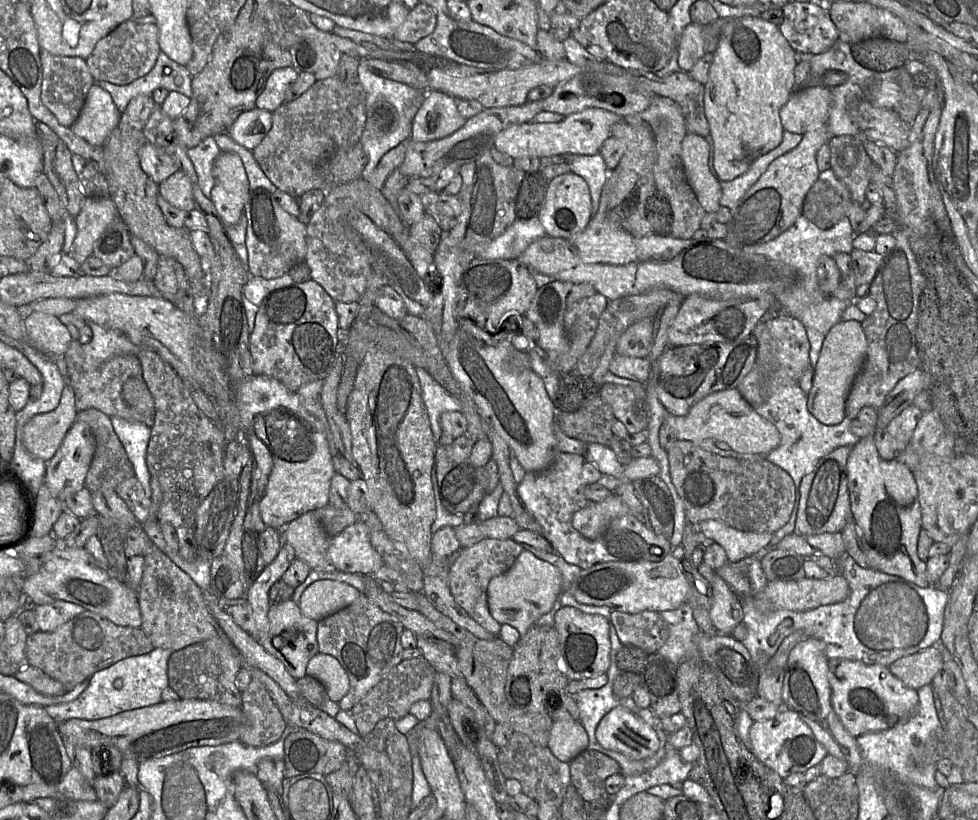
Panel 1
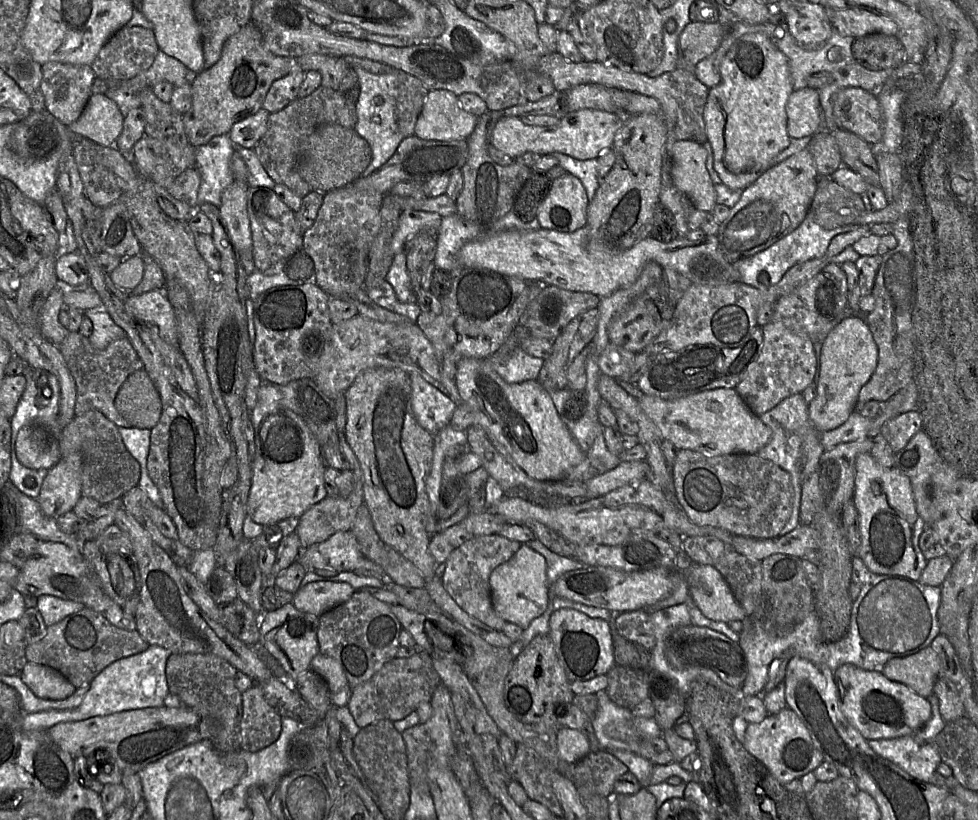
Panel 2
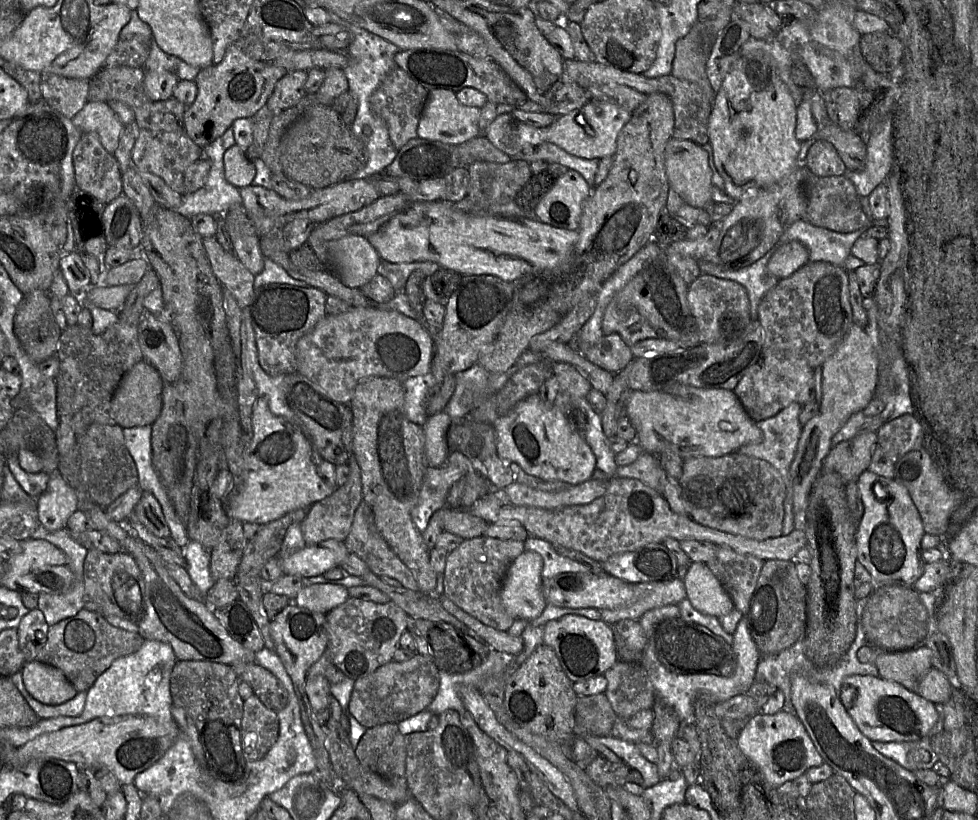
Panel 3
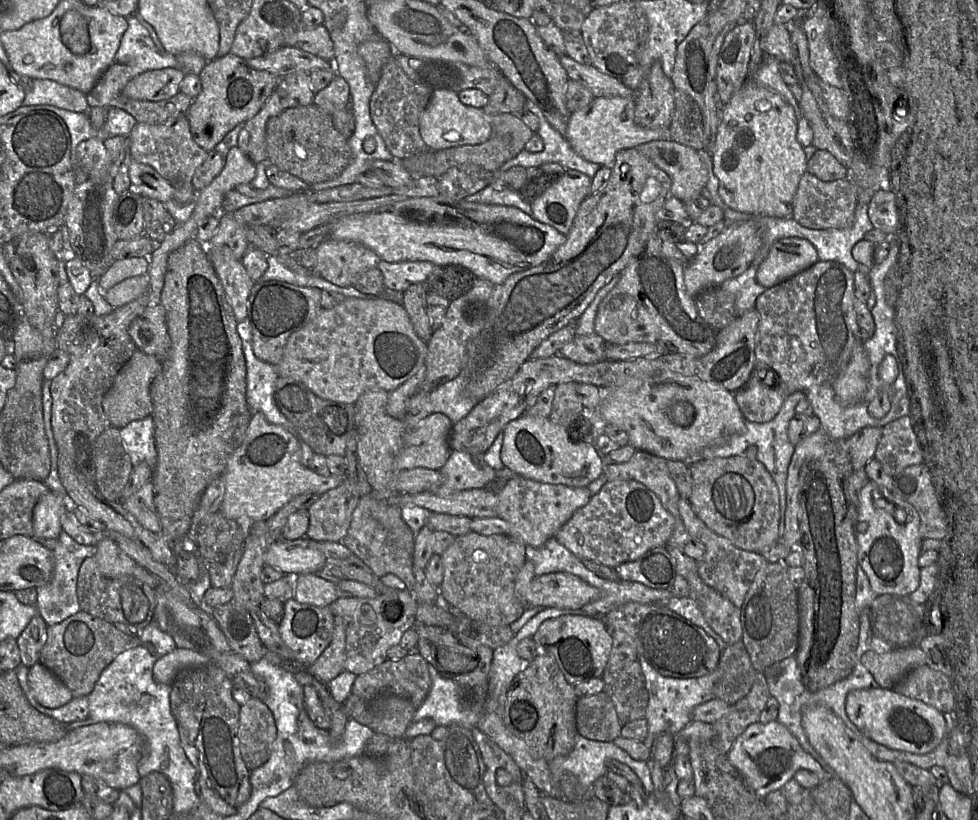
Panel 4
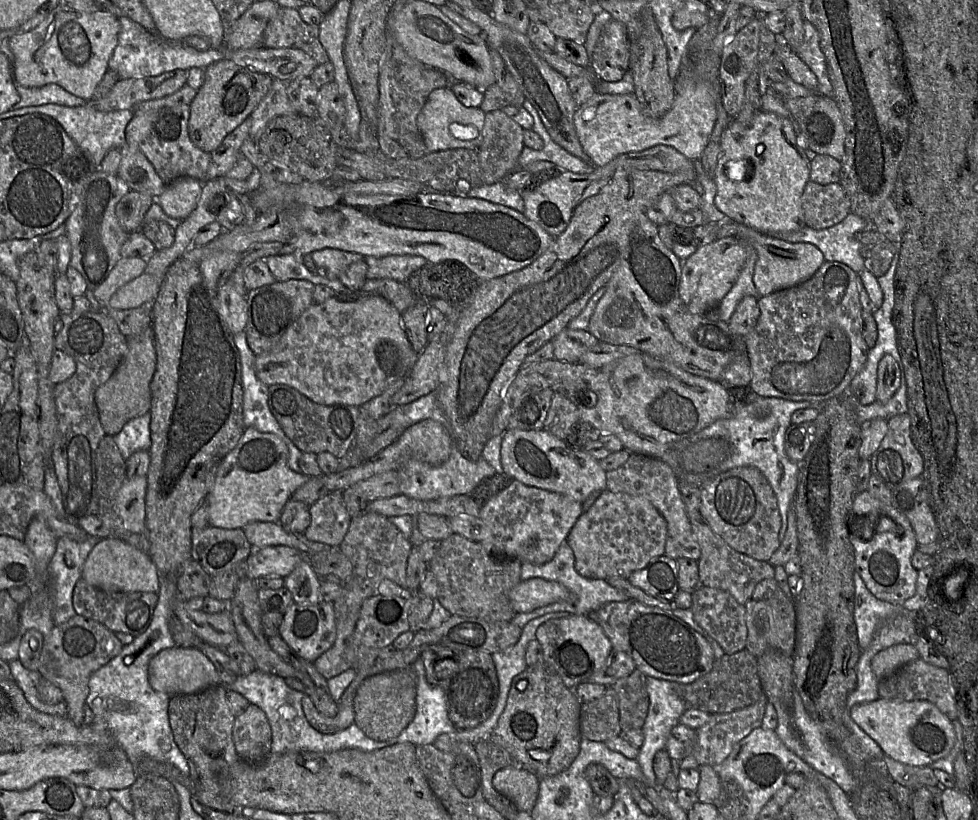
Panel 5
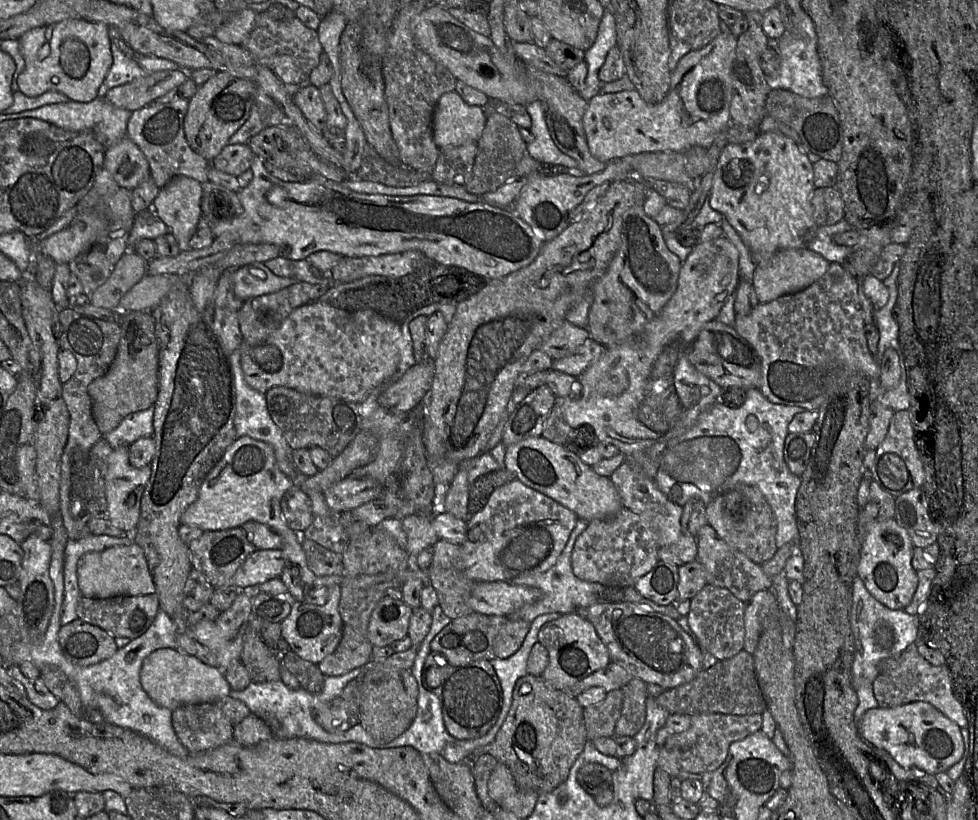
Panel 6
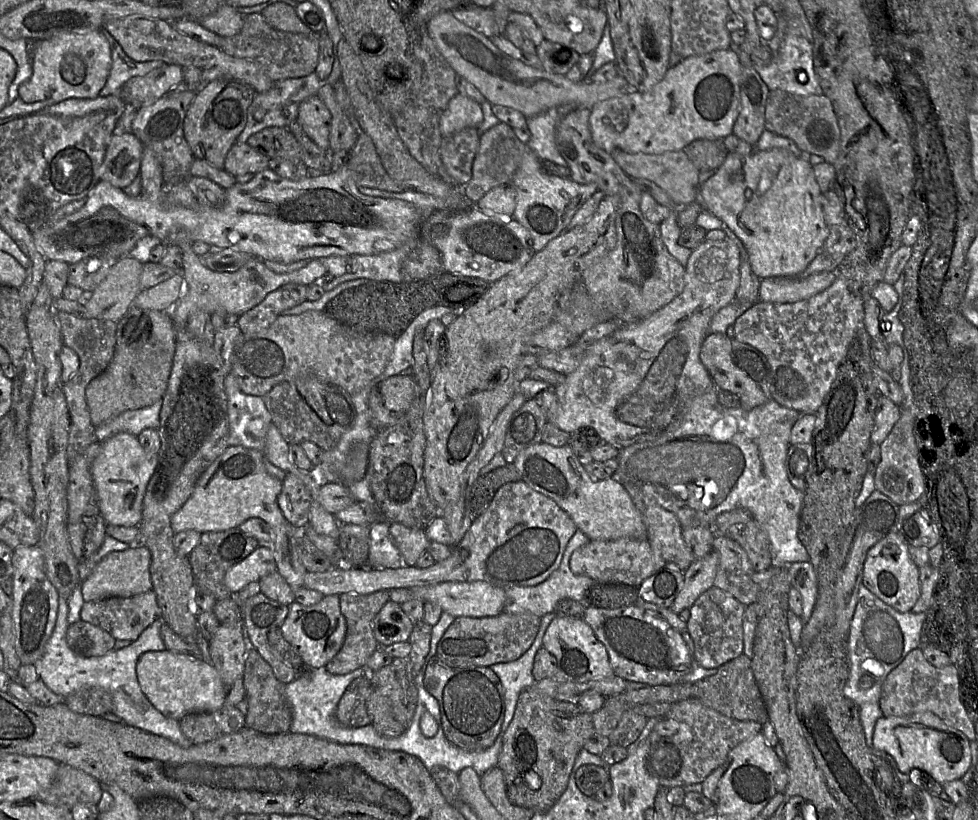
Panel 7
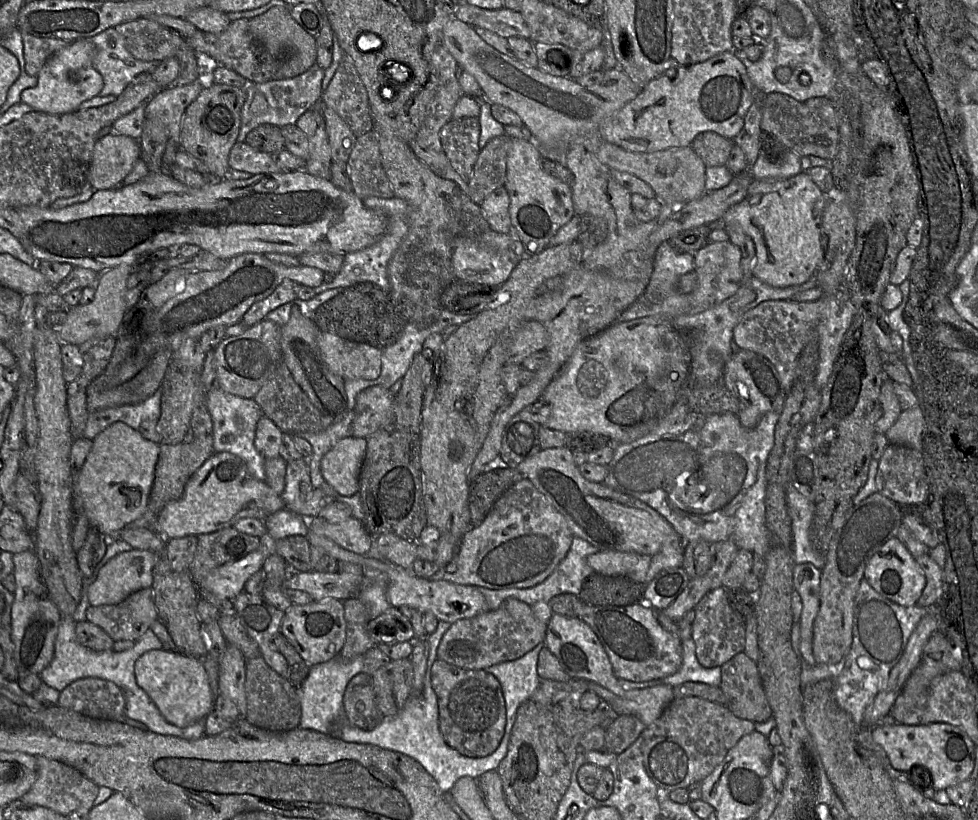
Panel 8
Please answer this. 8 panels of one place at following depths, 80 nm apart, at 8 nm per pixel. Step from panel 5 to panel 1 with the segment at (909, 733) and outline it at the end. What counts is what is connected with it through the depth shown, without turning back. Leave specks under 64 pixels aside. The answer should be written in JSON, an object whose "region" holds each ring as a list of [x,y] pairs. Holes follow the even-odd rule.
{"region":[[[832,659],[828,664],[831,702],[846,730],[855,738],[868,732],[892,728],[911,716],[917,709],[917,690],[905,685],[884,665],[869,665],[861,661]]]}

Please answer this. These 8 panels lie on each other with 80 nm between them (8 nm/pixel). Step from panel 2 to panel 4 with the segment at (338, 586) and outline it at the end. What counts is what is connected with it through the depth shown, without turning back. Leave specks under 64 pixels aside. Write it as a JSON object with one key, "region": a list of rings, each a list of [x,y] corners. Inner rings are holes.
{"region":[[[317,574],[296,576],[294,600],[298,603],[330,607],[339,598],[337,585],[321,579]]]}

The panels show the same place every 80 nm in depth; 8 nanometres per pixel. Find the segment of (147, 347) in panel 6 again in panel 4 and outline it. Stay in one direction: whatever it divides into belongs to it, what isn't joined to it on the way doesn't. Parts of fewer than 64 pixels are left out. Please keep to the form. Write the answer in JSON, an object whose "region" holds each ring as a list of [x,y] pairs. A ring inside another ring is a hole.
{"region":[[[137,349],[116,375],[112,386],[105,393],[102,406],[112,427],[121,429],[134,420],[140,420],[153,414],[150,386],[160,374],[162,361]]]}

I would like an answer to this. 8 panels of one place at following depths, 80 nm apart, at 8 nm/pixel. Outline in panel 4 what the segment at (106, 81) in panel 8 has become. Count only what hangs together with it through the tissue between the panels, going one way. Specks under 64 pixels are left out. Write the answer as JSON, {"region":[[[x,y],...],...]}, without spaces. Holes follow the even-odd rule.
{"region":[[[136,14],[127,17],[127,29],[120,40],[114,62],[130,67],[134,77],[148,70],[178,68],[177,56],[156,48],[149,31]]]}

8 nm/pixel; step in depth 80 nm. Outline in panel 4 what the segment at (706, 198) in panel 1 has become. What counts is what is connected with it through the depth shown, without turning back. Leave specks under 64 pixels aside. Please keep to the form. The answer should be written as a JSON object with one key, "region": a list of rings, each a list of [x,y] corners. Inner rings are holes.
{"region":[[[672,139],[651,141],[635,148],[669,175],[672,196],[685,203],[701,195],[708,172],[697,150]]]}

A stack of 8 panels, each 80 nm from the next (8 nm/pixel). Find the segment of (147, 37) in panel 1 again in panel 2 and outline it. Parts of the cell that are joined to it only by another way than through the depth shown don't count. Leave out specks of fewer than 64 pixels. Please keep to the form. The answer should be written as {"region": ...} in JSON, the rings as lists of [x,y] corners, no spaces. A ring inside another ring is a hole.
{"region":[[[124,26],[113,33],[91,64],[95,77],[105,81],[126,81],[147,70],[159,51],[152,29]]]}

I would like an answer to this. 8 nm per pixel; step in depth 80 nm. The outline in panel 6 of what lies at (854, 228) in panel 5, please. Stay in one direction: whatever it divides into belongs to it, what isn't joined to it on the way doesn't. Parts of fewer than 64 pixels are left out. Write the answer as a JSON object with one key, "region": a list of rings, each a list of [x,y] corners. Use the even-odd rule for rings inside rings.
{"region":[[[845,219],[830,226],[818,227],[814,237],[806,244],[806,247],[820,254],[828,262],[843,264],[853,249],[836,244],[833,237],[851,229],[852,226]]]}

